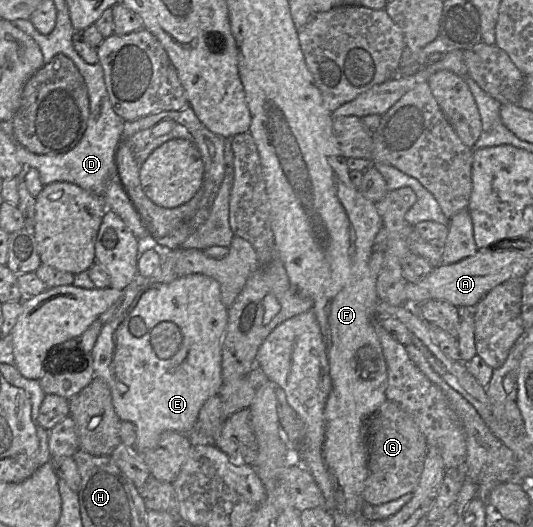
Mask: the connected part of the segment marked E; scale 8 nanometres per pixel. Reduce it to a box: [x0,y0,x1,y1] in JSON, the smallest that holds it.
[91,274,228,452]

